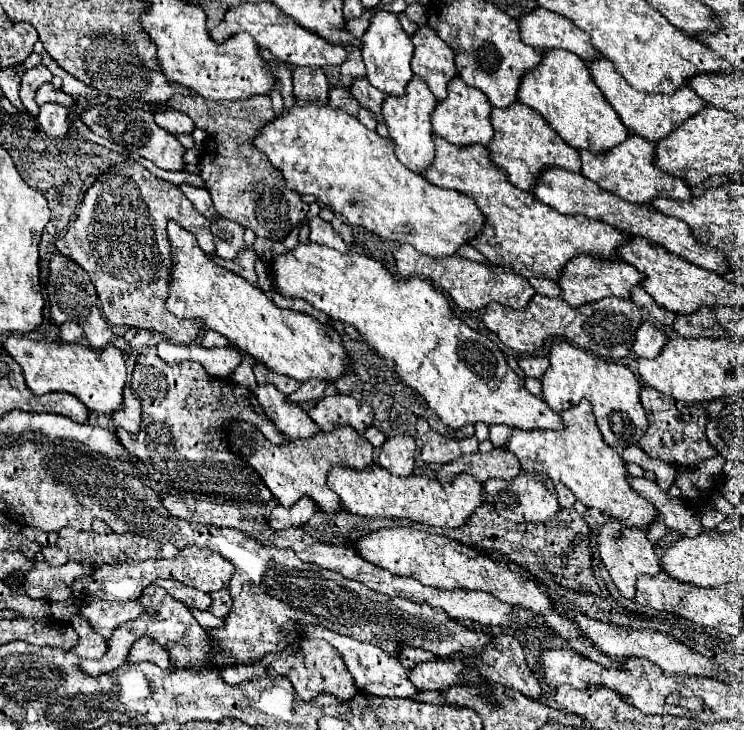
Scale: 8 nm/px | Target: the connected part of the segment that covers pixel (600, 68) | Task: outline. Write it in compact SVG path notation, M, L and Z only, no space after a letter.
M607 58L593 60L593 64L589 64L589 70L591 70L595 84L601 88L603 96L615 108L615 112L619 114L623 124L631 132L635 132L637 136L641 136L649 142L659 142L661 138L671 134L675 128L679 128L687 118L695 116L697 112L701 112L707 106L689 86L679 88L675 94L649 94L649 92L633 90Z

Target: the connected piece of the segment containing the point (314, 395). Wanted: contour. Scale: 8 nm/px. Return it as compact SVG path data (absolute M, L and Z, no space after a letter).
M307 380L301 384L301 388L293 394L287 396L287 402L293 402L293 404L305 404L305 402L311 402L311 400L319 400L323 396L327 388L327 382L323 380Z

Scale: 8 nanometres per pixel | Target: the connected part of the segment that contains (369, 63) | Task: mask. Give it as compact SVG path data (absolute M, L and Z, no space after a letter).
M375 8L373 20L361 40L363 40L363 62L365 62L367 80L371 82L371 86L375 86L377 90L381 90L389 96L403 96L409 80L413 78L411 58L413 58L415 46L413 46L411 38L403 32L397 16Z

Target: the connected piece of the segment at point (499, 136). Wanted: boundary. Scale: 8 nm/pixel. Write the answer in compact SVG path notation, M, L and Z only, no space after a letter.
M515 102L503 110L493 108L491 124L495 128L495 138L489 144L489 154L493 156L493 162L499 168L505 168L505 172L509 174L509 182L519 190L531 192L539 180L539 174L551 166L569 172L581 172L579 152L573 150L569 144L565 144L561 136L557 136L553 128L545 124L545 118L533 112L533 108L527 108L521 102Z

